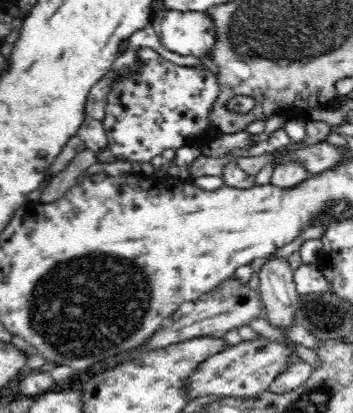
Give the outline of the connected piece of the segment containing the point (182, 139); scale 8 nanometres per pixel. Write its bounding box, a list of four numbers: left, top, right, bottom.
[95,47,220,162]

